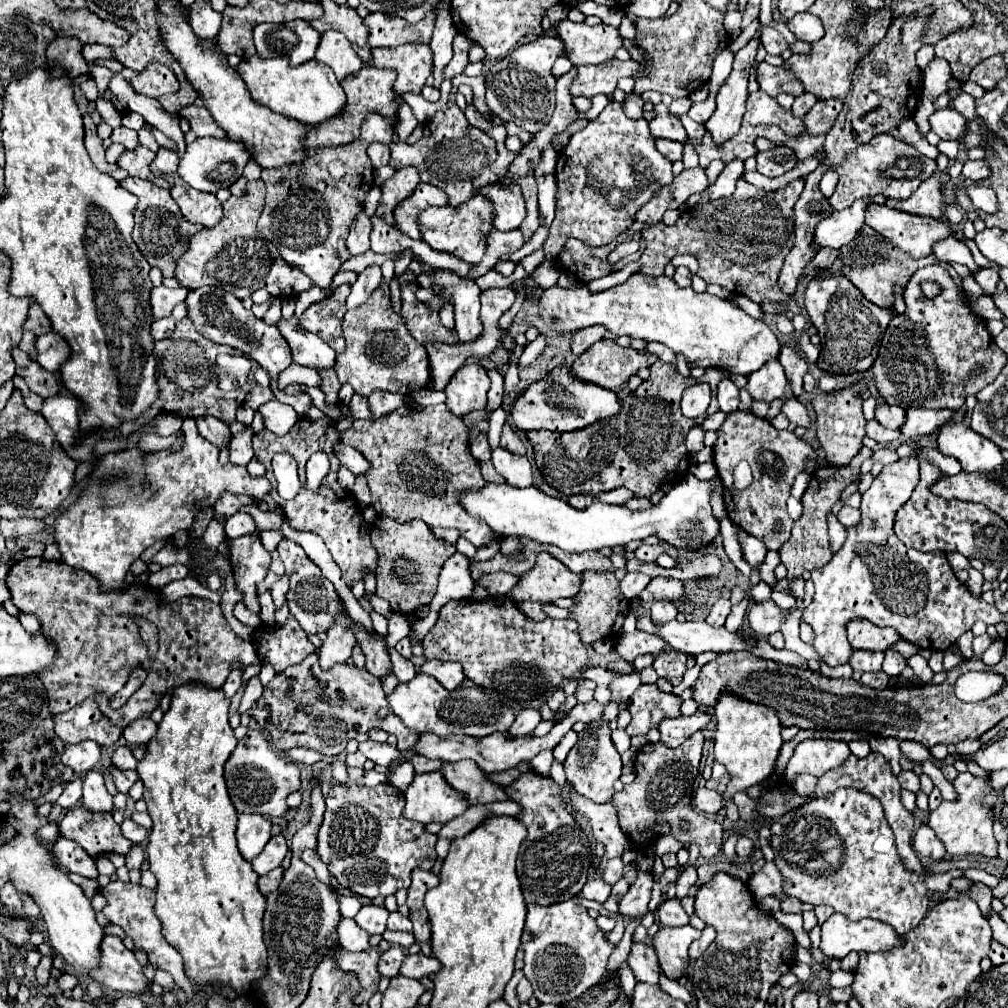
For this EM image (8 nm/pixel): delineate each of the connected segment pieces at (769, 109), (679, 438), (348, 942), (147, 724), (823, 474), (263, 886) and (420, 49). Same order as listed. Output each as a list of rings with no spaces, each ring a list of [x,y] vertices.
[[[755,91],[749,95],[743,121],[749,125],[763,125],[763,123],[779,125],[791,137],[795,137],[803,129],[803,119],[797,119],[791,115],[791,111],[779,107],[779,103],[765,91]]]
[[[655,361],[651,365],[651,377],[649,381],[643,381],[637,391],[633,391],[627,399],[621,401],[623,409],[617,417],[597,421],[593,425],[587,425],[585,429],[571,431],[571,433],[553,433],[553,431],[529,431],[527,437],[533,441],[535,449],[535,461],[539,471],[543,473],[545,481],[553,485],[563,495],[577,495],[577,493],[589,493],[597,495],[603,491],[611,491],[617,487],[631,489],[637,497],[651,497],[661,485],[675,483],[687,475],[689,469],[689,451],[685,447],[687,431],[699,423],[707,415],[701,415],[697,419],[687,419],[681,413],[681,393],[689,385],[693,385],[693,377],[683,377],[671,363]]]
[[[341,919],[337,925],[337,933],[339,933],[339,945],[347,951],[363,951],[369,947],[369,933],[363,931],[359,925],[355,925],[353,919]]]
[[[151,719],[133,721],[131,725],[127,725],[123,729],[123,737],[131,745],[147,745],[151,741],[151,737],[155,737],[155,733],[157,733],[157,723]]]
[[[863,447],[863,451],[859,451],[859,455],[855,455],[849,465],[845,465],[845,467],[825,467],[825,469],[815,471],[815,475],[811,477],[811,483],[809,483],[809,487],[807,487],[807,491],[805,491],[805,495],[801,499],[801,503],[803,503],[803,515],[801,515],[799,521],[795,521],[791,539],[779,549],[781,563],[787,567],[787,575],[789,577],[797,577],[803,571],[819,569],[819,567],[823,567],[823,565],[827,565],[831,561],[829,537],[827,537],[827,515],[831,513],[833,505],[839,501],[841,491],[851,481],[857,479],[861,463],[865,459],[869,459],[871,453],[873,453],[871,449]]]
[[[277,867],[277,869],[273,869],[271,873],[267,873],[265,877],[259,877],[259,891],[261,891],[263,895],[267,895],[267,893],[279,889],[281,879],[283,879],[283,873],[285,873],[285,869],[283,869],[283,867]]]
[[[427,43],[373,49],[371,65],[397,71],[395,93],[421,93],[433,69],[433,51]]]

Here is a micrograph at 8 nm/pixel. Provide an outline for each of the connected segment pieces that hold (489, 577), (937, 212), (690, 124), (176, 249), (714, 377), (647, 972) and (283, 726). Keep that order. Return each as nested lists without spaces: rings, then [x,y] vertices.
[[[487,573],[481,577],[481,583],[489,589],[489,595],[507,595],[519,583],[519,577],[511,573]]]
[[[929,177],[919,185],[919,189],[909,199],[887,199],[887,205],[905,213],[915,213],[923,217],[941,219],[947,207],[943,199],[943,185],[937,177]]]
[[[687,114],[681,116],[681,122],[685,127],[688,138],[699,141],[705,134],[705,127],[703,124],[697,123],[691,119]]]
[[[127,177],[125,181],[119,183],[123,189],[131,191],[137,195],[137,207],[135,207],[135,229],[133,229],[133,241],[137,243],[139,251],[143,257],[149,261],[151,267],[159,267],[163,277],[173,277],[175,275],[175,261],[183,253],[187,253],[187,245],[191,237],[203,229],[201,225],[191,225],[183,213],[179,213],[179,205],[175,205],[175,199],[171,197],[169,189],[161,189],[151,181]]]
[[[707,369],[705,371],[705,381],[711,385],[711,393],[713,395],[715,395],[715,389],[719,385],[719,381],[723,381],[723,377],[725,377],[725,373],[721,369]]]
[[[633,943],[627,963],[633,969],[637,981],[645,981],[651,985],[659,983],[661,967],[659,967],[659,961],[655,957],[655,947],[645,945],[645,943]]]
[[[317,653],[275,675],[275,679],[263,689],[263,695],[253,709],[253,719],[259,729],[271,737],[277,749],[309,747],[327,757],[339,755],[357,733],[373,727],[397,735],[403,753],[407,753],[407,749],[411,749],[421,737],[421,733],[411,733],[411,729],[403,727],[403,721],[391,713],[379,677],[371,677],[367,669],[353,665],[335,665],[331,671],[321,671]]]

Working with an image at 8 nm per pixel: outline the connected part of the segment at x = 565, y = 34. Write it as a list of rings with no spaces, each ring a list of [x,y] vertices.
[[[569,19],[555,25],[557,35],[569,51],[571,63],[575,65],[599,65],[615,57],[615,51],[623,47],[623,37],[617,27],[599,23],[589,27],[585,23],[573,23]]]

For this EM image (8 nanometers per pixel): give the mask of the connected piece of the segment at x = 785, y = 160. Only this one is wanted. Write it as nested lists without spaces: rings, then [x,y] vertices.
[[[777,147],[767,153],[757,153],[757,171],[767,177],[779,177],[797,165],[795,151],[791,147]]]

